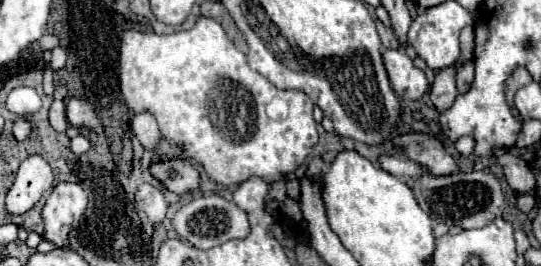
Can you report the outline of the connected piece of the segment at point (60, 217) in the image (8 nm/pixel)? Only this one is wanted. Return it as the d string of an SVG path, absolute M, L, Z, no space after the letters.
M57 184L45 200L45 208L41 212L45 224L43 240L49 240L55 246L69 248L69 232L77 226L77 220L81 220L85 208L87 192L79 184Z

